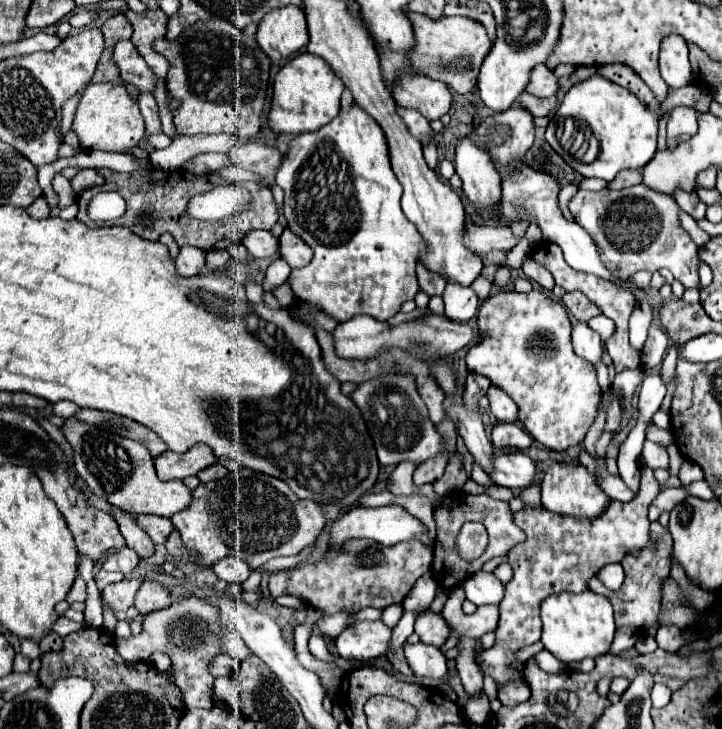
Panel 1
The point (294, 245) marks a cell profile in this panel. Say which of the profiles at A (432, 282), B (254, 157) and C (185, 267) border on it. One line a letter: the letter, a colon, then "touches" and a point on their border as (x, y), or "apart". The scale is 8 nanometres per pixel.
A: apart
B: apart
C: apart

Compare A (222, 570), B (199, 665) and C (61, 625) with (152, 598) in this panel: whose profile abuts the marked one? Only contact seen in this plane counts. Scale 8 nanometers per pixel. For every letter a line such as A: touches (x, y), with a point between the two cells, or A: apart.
A: apart
B: touches (159, 609)
C: apart

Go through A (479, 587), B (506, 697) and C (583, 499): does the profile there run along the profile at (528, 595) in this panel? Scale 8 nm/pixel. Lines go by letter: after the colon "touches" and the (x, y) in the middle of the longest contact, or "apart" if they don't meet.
A: touches (503, 594)
B: touches (512, 683)
C: touches (576, 517)

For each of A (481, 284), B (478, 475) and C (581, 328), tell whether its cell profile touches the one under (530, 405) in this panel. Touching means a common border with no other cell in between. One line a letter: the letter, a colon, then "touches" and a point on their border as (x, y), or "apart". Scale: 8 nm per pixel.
A: touches (489, 295)
B: apart
C: touches (573, 347)

